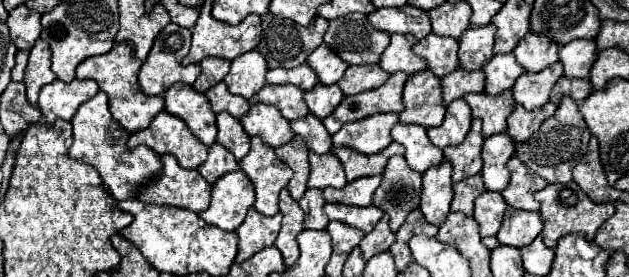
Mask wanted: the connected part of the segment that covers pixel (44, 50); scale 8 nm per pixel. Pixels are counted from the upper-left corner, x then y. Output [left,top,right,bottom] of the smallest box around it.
[24,39,56,105]

